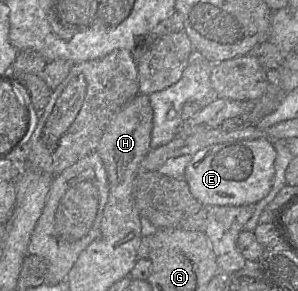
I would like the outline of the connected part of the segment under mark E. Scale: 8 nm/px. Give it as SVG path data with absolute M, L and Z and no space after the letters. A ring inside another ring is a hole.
M267 137L211 145L192 155L184 179L194 198L206 207L254 205L272 187L275 159L273 141Z

